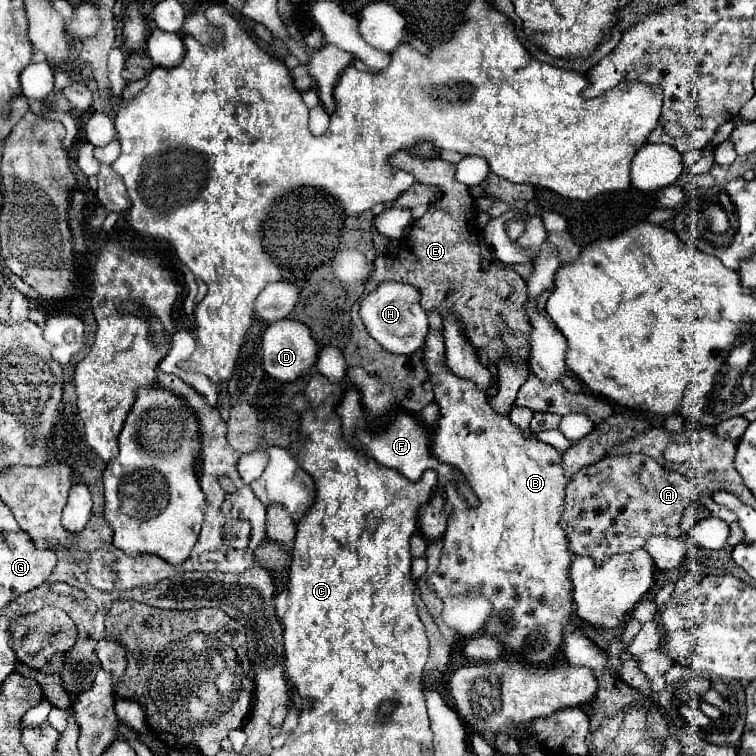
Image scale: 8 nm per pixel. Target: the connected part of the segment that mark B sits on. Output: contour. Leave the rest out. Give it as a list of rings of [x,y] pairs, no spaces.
[[[430,330],[426,336],[424,364],[430,374],[434,402],[440,406],[440,418],[432,434],[432,452],[440,462],[456,468],[478,498],[478,506],[470,506],[454,482],[446,484],[444,492],[452,512],[448,516],[440,566],[436,574],[428,578],[430,589],[438,592],[442,600],[461,593],[486,596],[492,602],[494,612],[482,634],[498,638],[506,646],[506,652],[518,654],[526,664],[546,664],[556,656],[562,644],[564,626],[570,622],[572,614],[572,582],[568,572],[572,552],[568,550],[566,532],[560,526],[566,488],[560,452],[554,446],[538,440],[534,434],[526,438],[526,434],[512,424],[508,416],[502,416],[490,408],[490,398],[486,392],[474,388],[470,380],[454,376],[454,372],[446,368],[444,340],[442,332],[438,330]]]

